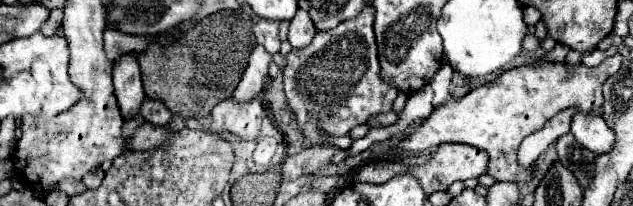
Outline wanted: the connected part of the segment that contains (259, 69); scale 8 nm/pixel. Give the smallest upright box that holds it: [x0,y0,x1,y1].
[232,46,272,104]

